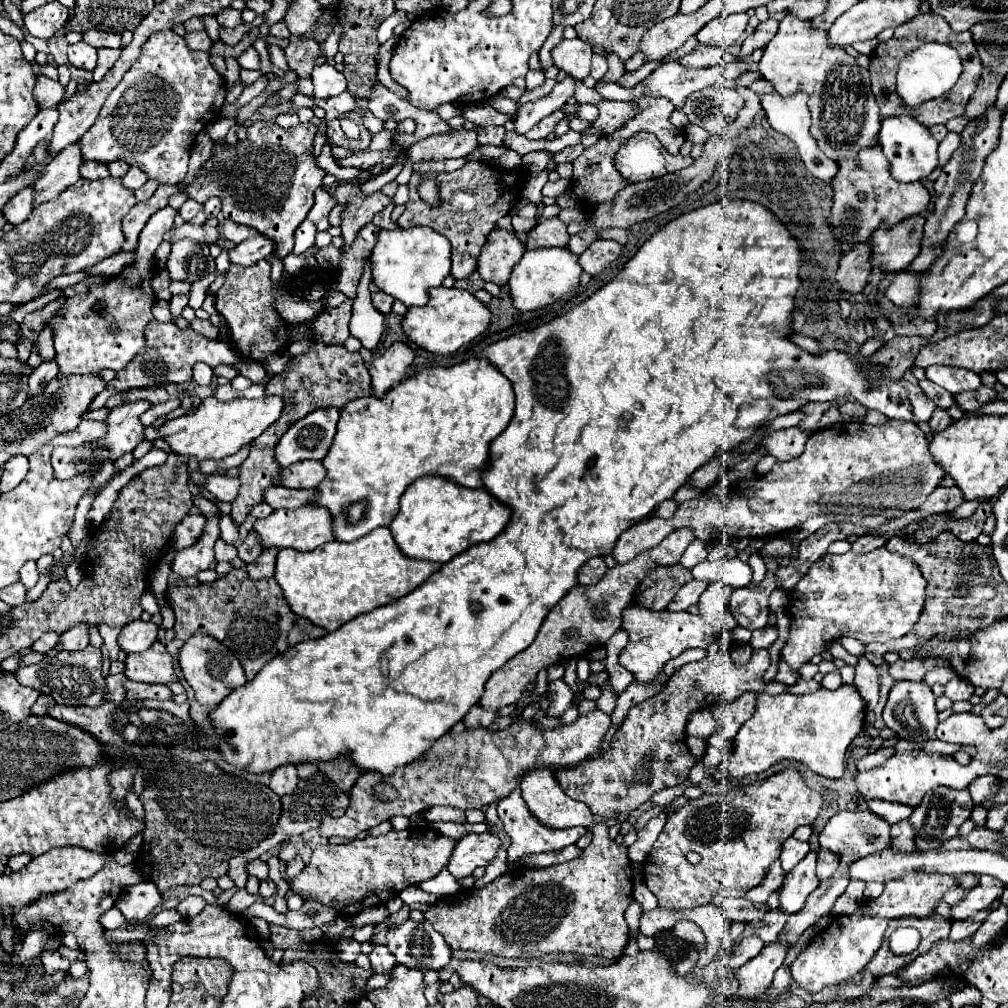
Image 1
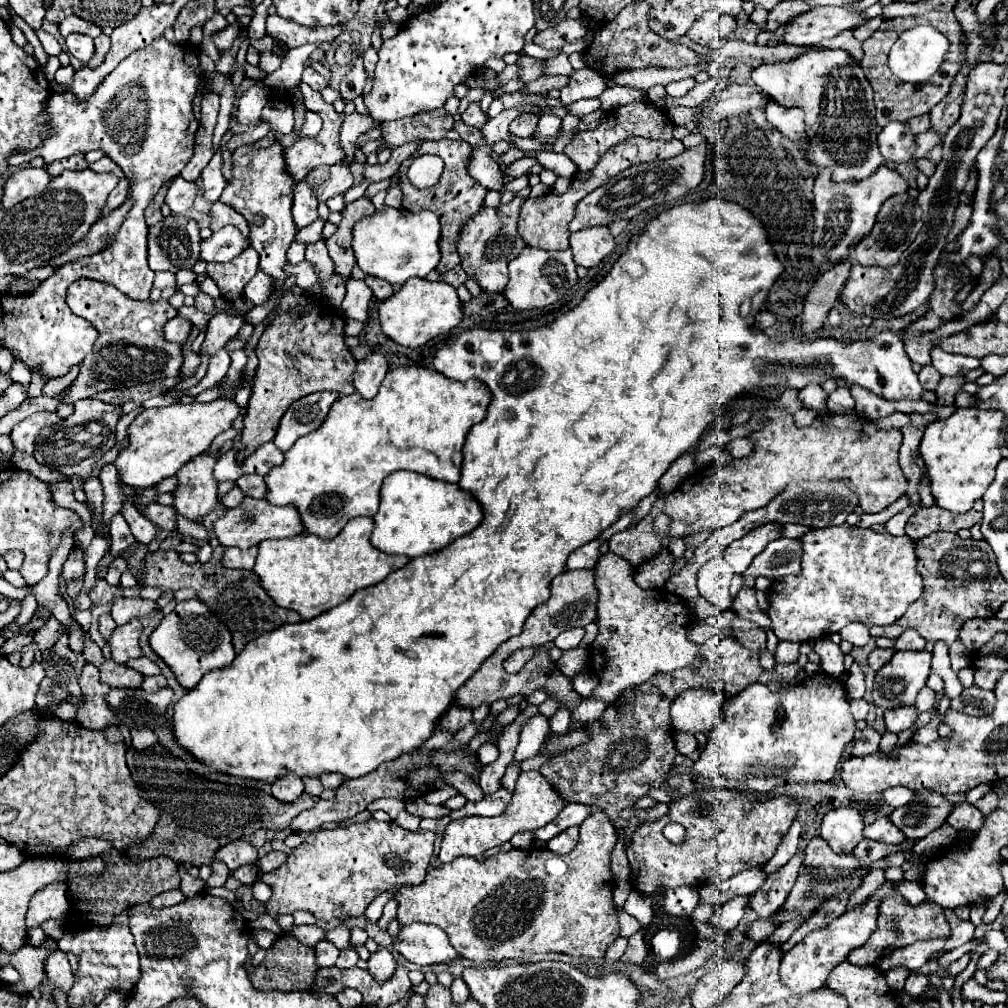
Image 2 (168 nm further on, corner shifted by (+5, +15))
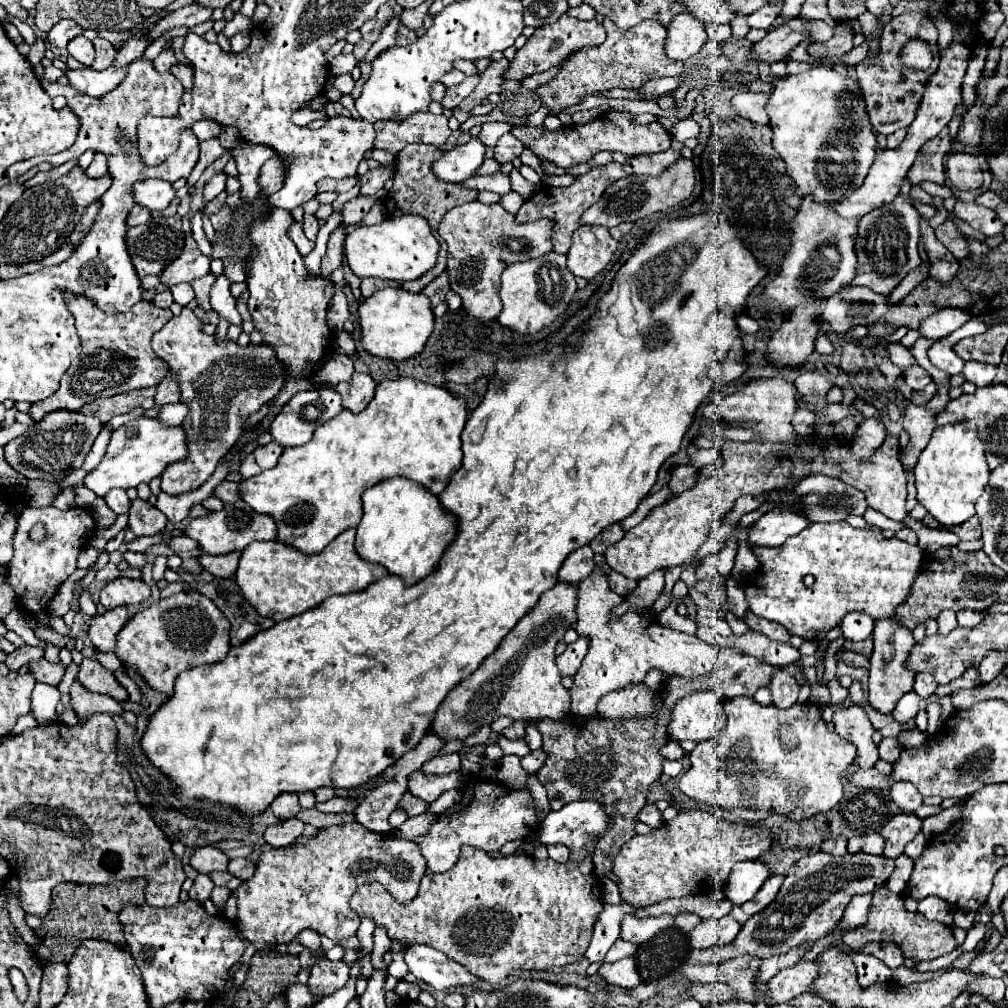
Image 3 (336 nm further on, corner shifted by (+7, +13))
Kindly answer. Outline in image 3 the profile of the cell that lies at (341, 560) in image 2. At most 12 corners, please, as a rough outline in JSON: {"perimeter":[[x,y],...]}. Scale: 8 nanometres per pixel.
{"perimeter":[[355,528],[311,556],[279,540],[243,550],[235,578],[281,622],[389,574]]}

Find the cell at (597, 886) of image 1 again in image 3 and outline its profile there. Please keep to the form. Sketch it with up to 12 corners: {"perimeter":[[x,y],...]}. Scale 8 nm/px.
{"perimeter":[[467,846],[397,902],[349,904],[499,984],[585,958],[593,866]]}

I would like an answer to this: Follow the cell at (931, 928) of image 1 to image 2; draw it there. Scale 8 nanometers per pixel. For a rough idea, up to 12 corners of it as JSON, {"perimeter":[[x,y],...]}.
{"perimeter":[[881,900],[877,930],[913,940],[951,936],[935,902]]}

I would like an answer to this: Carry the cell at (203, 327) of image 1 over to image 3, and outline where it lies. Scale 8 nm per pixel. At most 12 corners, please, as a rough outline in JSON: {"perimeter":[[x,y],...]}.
{"perimeter":[[213,274],[193,280],[191,286],[195,290],[195,300],[199,308],[207,312],[209,304],[209,288],[215,282]]}

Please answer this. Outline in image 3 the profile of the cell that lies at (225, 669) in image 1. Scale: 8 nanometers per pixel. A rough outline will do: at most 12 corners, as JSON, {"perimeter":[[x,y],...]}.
{"perimeter":[[199,592],[135,614],[115,654],[155,690],[227,658],[229,622]]}

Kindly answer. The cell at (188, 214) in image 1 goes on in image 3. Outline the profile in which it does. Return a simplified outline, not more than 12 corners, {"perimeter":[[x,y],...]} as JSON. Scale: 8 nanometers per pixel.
{"perimeter":[[165,180],[135,186],[137,204],[165,210],[175,188]]}

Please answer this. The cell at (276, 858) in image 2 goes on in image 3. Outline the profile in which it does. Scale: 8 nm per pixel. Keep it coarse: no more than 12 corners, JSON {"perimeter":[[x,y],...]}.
{"perimeter":[[247,858],[229,862],[229,872],[243,880],[255,874],[257,862]]}

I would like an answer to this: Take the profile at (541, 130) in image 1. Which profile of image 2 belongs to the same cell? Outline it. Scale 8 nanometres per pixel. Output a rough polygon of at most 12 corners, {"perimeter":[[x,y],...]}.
{"perimeter":[[517,116],[509,132],[517,138],[531,138],[539,116]]}

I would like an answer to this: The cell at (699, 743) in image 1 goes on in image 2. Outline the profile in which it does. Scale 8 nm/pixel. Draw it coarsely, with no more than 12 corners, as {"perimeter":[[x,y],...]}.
{"perimeter":[[689,732],[675,734],[675,750],[683,756],[697,750],[697,740]]}

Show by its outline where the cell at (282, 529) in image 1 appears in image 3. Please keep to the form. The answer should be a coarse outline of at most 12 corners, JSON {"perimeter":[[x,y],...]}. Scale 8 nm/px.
{"perimeter":[[239,500],[191,520],[205,554],[277,540],[273,516]]}

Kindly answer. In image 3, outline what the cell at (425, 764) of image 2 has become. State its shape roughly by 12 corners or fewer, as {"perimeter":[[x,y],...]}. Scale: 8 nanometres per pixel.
{"perimeter":[[283,820],[265,830],[265,842],[289,846],[303,834],[305,822]]}

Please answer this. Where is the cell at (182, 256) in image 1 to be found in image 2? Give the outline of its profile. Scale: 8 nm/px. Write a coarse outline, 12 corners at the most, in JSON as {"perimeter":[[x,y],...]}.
{"perimeter":[[185,216],[149,226],[153,272],[193,268],[199,226]]}

